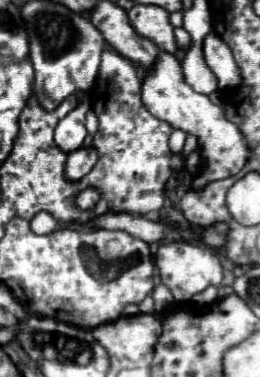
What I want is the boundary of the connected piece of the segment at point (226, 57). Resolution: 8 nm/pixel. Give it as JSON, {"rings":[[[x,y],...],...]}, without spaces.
{"rings":[[[208,34],[204,38],[204,58],[214,76],[218,78],[218,88],[238,88],[242,84],[242,74],[234,62],[234,56],[230,48],[226,48],[226,42],[222,42],[218,36]]]}

